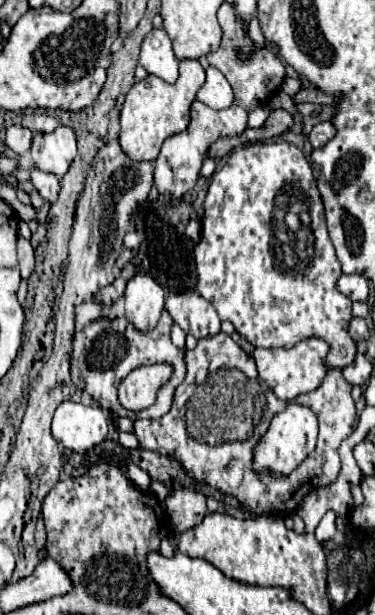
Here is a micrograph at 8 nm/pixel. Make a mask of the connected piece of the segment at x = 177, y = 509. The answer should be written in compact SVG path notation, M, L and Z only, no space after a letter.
M188 488L172 490L172 494L166 498L166 510L174 532L184 532L198 526L208 512L204 494Z

